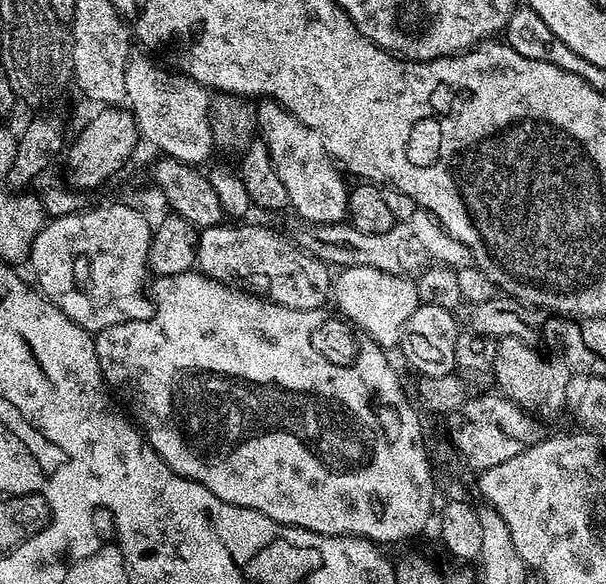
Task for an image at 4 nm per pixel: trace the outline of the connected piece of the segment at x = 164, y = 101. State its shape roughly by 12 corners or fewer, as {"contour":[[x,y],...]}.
{"contour":[[132,58],[129,110],[157,152],[203,165],[217,143],[209,91]]}

